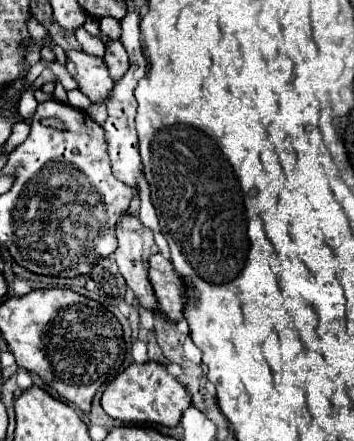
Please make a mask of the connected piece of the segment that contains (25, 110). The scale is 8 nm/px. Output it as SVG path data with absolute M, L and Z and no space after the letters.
M30 86L28 90L24 91L19 101L19 113L23 118L31 118L34 115L36 107L38 105L34 92L35 88Z

